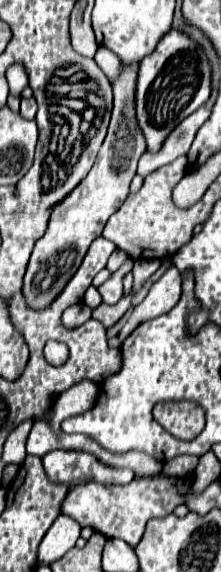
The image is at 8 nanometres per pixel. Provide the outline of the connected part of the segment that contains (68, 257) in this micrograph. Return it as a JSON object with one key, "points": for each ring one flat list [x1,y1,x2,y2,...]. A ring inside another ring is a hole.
{"points":[[120,66,120,74,118,78,112,82,112,90,114,90,114,110,112,110,112,120,110,120,110,128,108,128,108,136,98,152,98,158,92,166,92,170,88,172,88,176,84,178,84,182,80,182,80,186,76,186,76,190,72,190,72,194,60,202,60,206,56,206,56,210,52,212,52,218,50,218,50,224,48,224,48,230,46,234,36,242,34,246,34,252,32,252,32,258,30,258,30,264,28,264,28,270,26,270,26,276,24,276,24,298,28,302,28,306,32,308,46,308,58,294,60,290,64,290,64,286,68,284,68,280,74,276,74,272,78,270,82,258,86,256,90,244,102,234,108,218,122,206,122,202,126,200,126,196,130,193,130,184,134,174,136,174,136,164,138,164,138,174,140,176,146,176,148,172,154,172,154,168,160,168,164,164,170,164,172,160,176,160,178,156,184,156,188,154,190,150,190,144,198,132,198,126,200,126,200,120,194,122,194,116,184,120,180,126,174,128,172,136,166,136,166,144,160,146,158,152,150,152,146,150,146,140,144,140,144,134,136,122,136,72,130,70,122,70]]}

